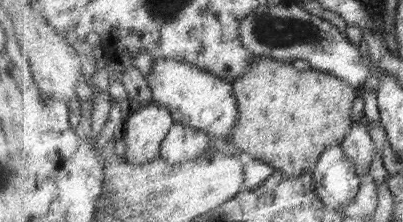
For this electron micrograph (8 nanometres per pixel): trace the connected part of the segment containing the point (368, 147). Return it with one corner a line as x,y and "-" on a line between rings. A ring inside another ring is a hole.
367,121
355,122
341,145
344,152
357,166
359,176
369,174
377,148
374,139
370,136

